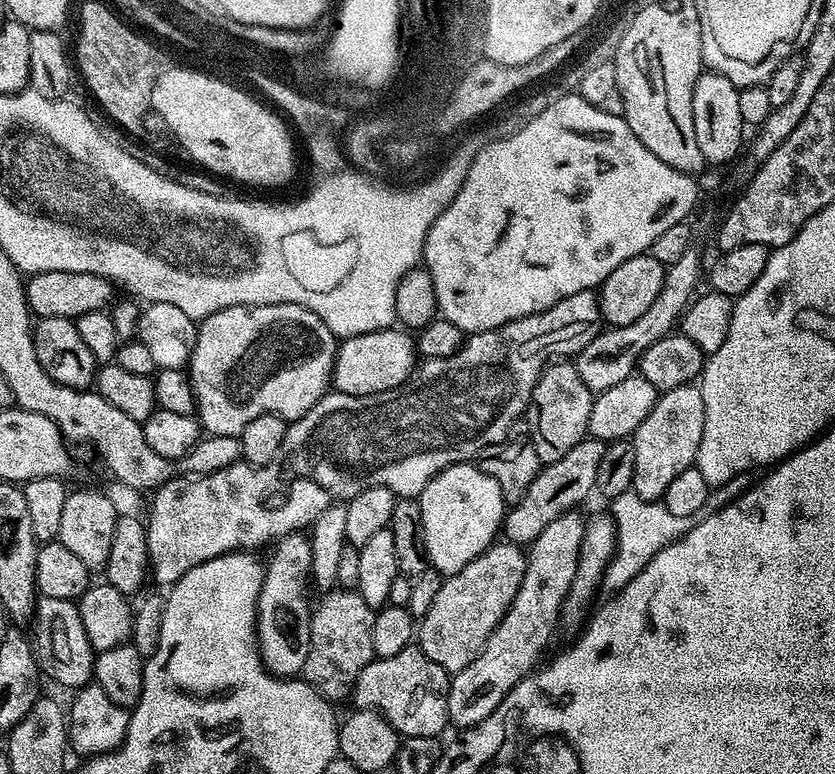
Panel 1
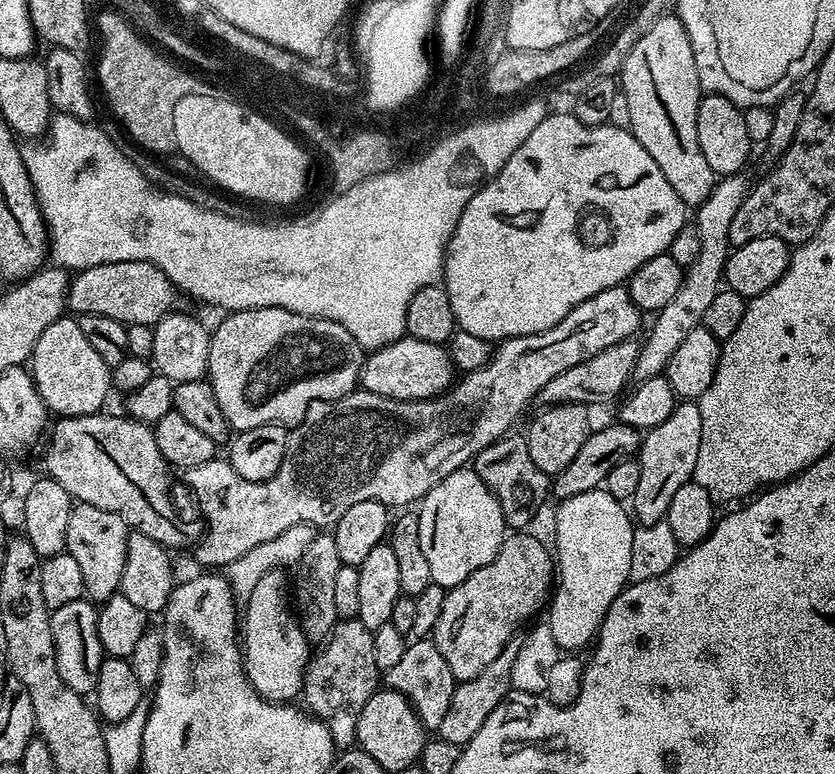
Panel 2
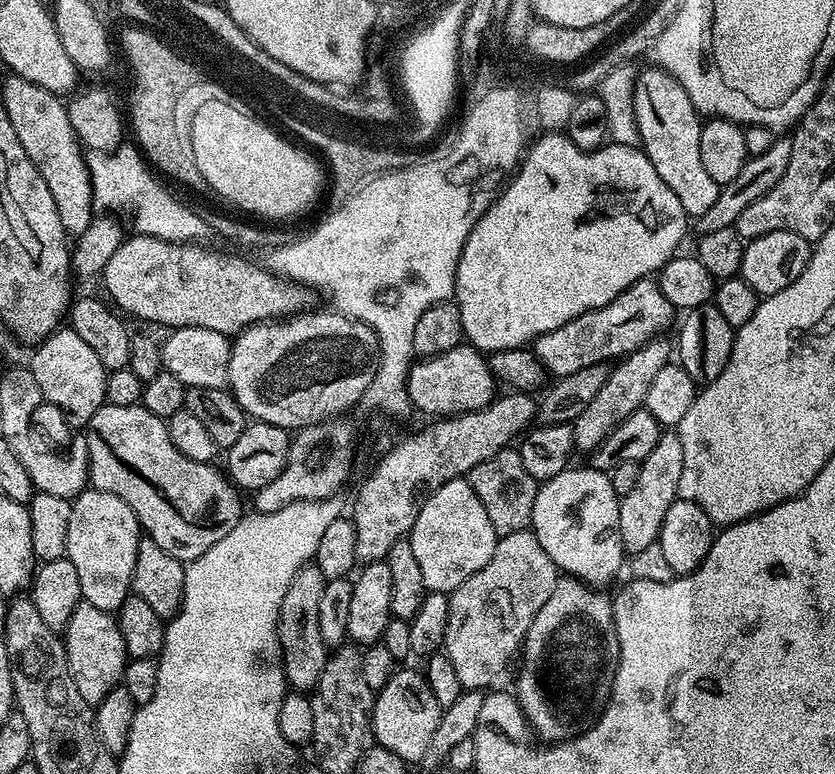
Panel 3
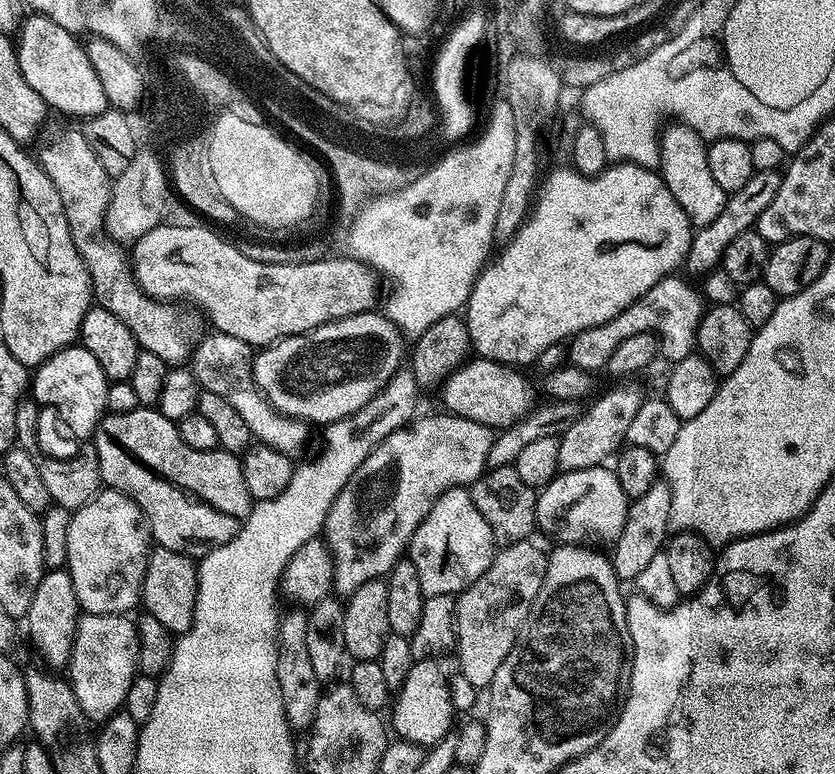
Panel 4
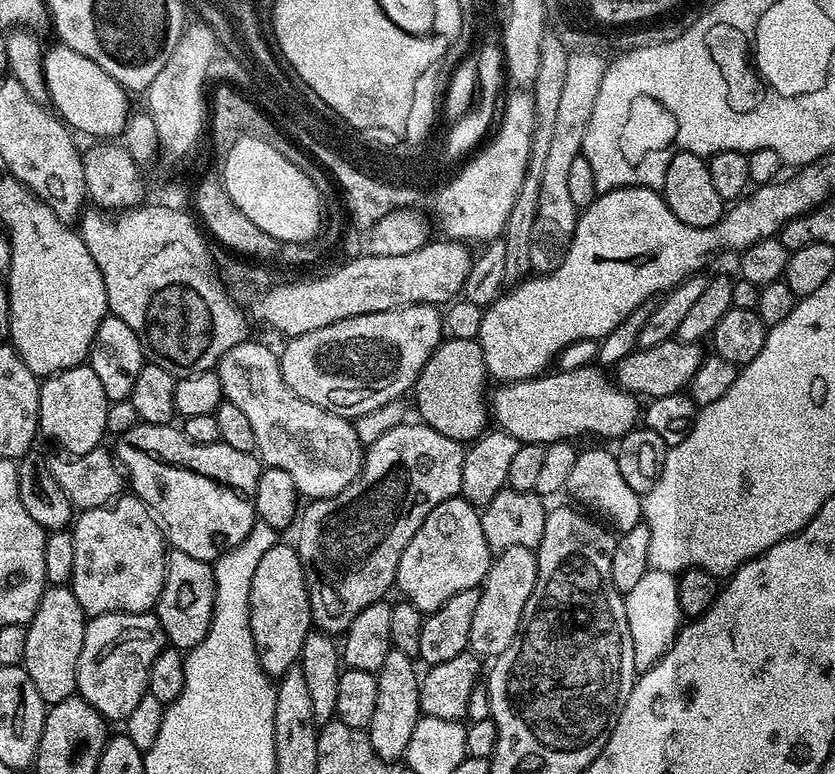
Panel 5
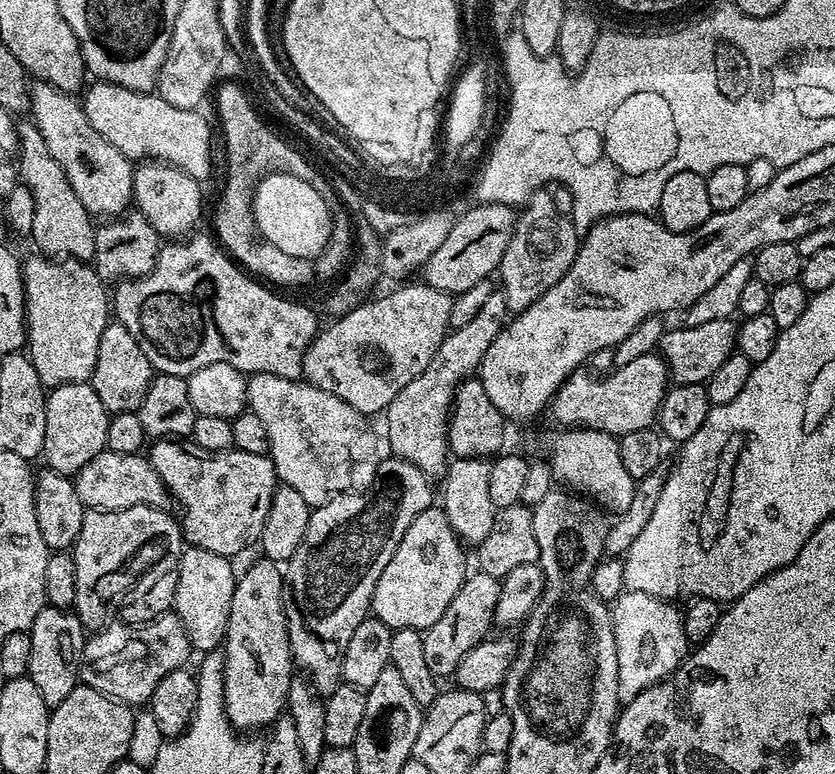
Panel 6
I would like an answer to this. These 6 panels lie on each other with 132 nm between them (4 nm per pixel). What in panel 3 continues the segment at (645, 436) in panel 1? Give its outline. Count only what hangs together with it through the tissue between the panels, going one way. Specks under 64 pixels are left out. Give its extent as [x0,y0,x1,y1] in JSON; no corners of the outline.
[618,431,682,554]

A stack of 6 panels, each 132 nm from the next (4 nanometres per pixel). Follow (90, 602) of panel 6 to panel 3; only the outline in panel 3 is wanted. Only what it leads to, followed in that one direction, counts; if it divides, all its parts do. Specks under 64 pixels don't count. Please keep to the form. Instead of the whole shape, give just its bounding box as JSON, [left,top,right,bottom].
[66,487,142,613]

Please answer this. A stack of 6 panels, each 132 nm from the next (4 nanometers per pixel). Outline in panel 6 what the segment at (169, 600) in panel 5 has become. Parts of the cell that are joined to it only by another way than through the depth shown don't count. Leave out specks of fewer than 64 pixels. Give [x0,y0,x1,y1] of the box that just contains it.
[172,547,238,654]

